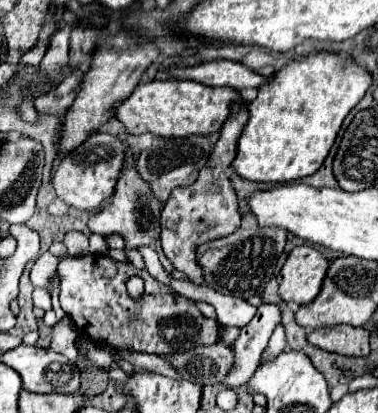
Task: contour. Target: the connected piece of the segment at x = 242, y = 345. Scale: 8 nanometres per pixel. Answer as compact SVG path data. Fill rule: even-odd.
M273 303L259 305L255 317L241 329L239 339L233 343L235 361L233 361L233 369L229 369L229 377L225 377L227 387L239 387L249 381L279 321L281 321L279 305Z

